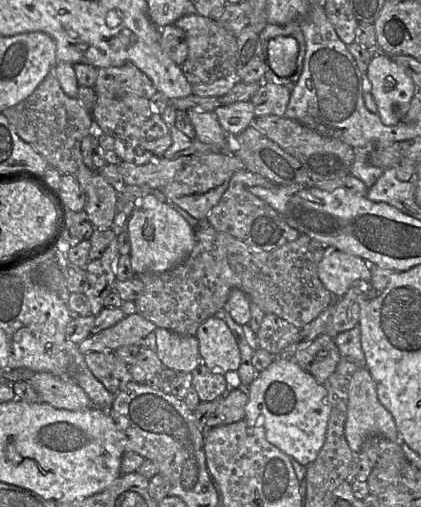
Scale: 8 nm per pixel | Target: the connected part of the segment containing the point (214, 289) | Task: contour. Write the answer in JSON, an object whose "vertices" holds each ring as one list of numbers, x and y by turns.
{"vertices":[[207,220,202,221,194,229,194,248,181,264,162,273,136,274,143,283,143,290,134,301,136,313,157,327,180,335,196,336,201,323,226,305,231,289,242,289,240,279,231,268,217,234]]}

